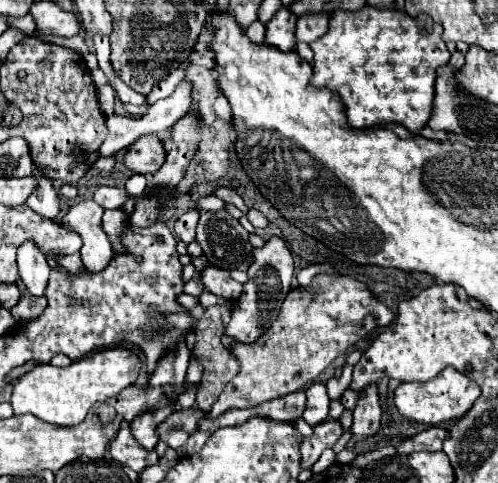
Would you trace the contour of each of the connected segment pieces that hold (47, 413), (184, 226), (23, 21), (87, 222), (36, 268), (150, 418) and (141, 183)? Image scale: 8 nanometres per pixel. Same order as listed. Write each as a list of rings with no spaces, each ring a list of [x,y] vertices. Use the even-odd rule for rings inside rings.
[[[126,346],[98,350],[80,360],[74,360],[66,368],[40,364],[14,384],[12,392],[14,414],[34,414],[40,420],[58,426],[80,424],[96,402],[106,402],[108,398],[118,396],[124,388],[132,386],[140,374],[140,368],[142,362],[138,354]]]
[[[188,210],[186,214],[182,214],[176,224],[174,224],[174,234],[178,240],[182,240],[184,244],[190,244],[196,240],[196,224],[198,224],[198,216],[200,212],[196,210]]]
[[[30,14],[24,16],[24,18],[8,18],[8,24],[10,24],[12,28],[20,28],[20,30],[24,30],[26,34],[32,34],[32,32],[36,30],[36,20],[32,20]]]
[[[82,200],[76,202],[76,206],[72,206],[64,218],[64,226],[74,228],[84,240],[80,254],[88,272],[100,272],[112,260],[112,246],[102,230],[102,214],[104,208],[100,204],[94,200]]]
[[[26,242],[18,248],[18,268],[28,292],[32,296],[42,296],[48,286],[50,268],[44,254],[32,242]]]
[[[174,404],[154,410],[154,412],[144,412],[140,414],[134,422],[132,422],[132,434],[136,436],[138,444],[144,446],[144,450],[154,450],[158,444],[158,434],[156,434],[156,426],[166,420],[170,414],[174,412]]]
[[[134,174],[132,178],[128,178],[126,182],[126,190],[134,196],[140,196],[146,190],[146,178],[142,174]]]

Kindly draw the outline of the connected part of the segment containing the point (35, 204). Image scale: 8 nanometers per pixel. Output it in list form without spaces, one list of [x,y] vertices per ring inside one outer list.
[[[34,174],[38,178],[38,188],[36,192],[28,198],[28,208],[32,208],[36,214],[44,216],[44,218],[56,218],[60,214],[60,196],[52,186],[52,180],[48,180],[42,174]]]

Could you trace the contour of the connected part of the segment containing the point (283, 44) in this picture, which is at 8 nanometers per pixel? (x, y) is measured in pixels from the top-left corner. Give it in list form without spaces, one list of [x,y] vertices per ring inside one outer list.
[[[282,6],[274,14],[274,18],[266,24],[266,42],[268,42],[268,46],[280,48],[282,52],[296,50],[296,38],[294,38],[296,20],[298,18],[286,6]]]

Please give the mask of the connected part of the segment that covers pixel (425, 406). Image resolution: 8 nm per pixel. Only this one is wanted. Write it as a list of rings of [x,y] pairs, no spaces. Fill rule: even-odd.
[[[448,366],[436,378],[428,382],[400,384],[394,391],[393,403],[404,418],[410,418],[428,426],[438,426],[438,424],[458,420],[460,416],[464,416],[478,398],[480,398],[480,386],[474,380],[468,380],[468,376]]]

